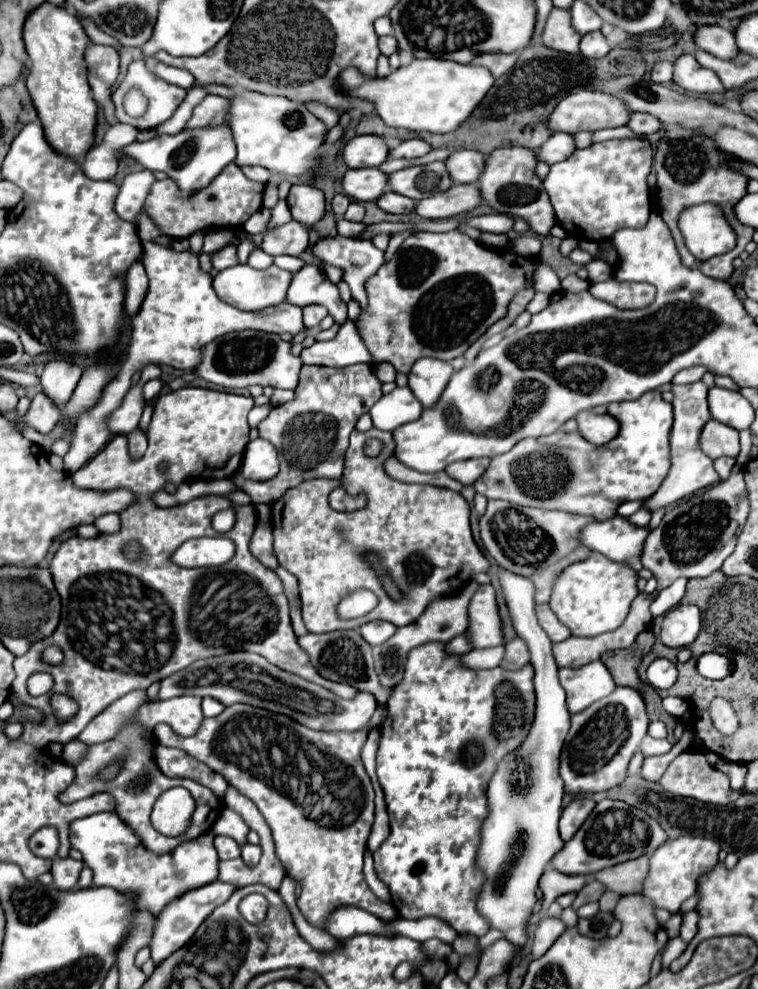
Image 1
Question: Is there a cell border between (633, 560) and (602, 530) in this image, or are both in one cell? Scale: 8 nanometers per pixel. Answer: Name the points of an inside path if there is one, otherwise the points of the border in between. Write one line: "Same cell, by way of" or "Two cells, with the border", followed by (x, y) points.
Same cell, by way of (617, 544)

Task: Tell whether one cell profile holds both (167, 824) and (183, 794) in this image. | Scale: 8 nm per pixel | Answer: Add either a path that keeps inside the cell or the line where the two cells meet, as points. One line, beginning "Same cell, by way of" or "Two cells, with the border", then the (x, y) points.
Same cell, by way of (168, 807)

